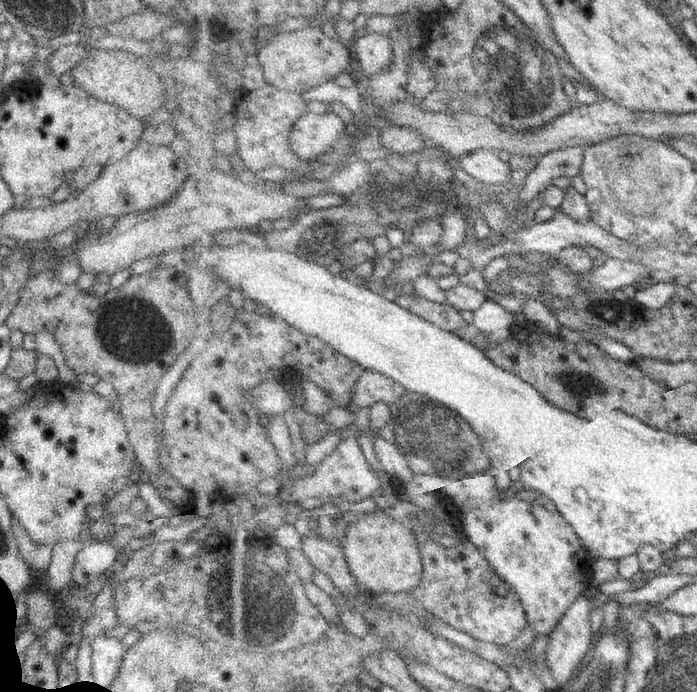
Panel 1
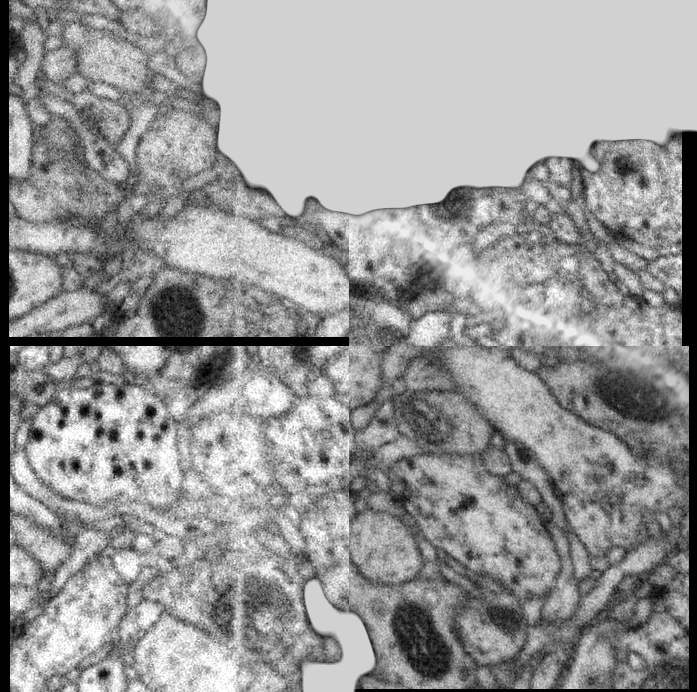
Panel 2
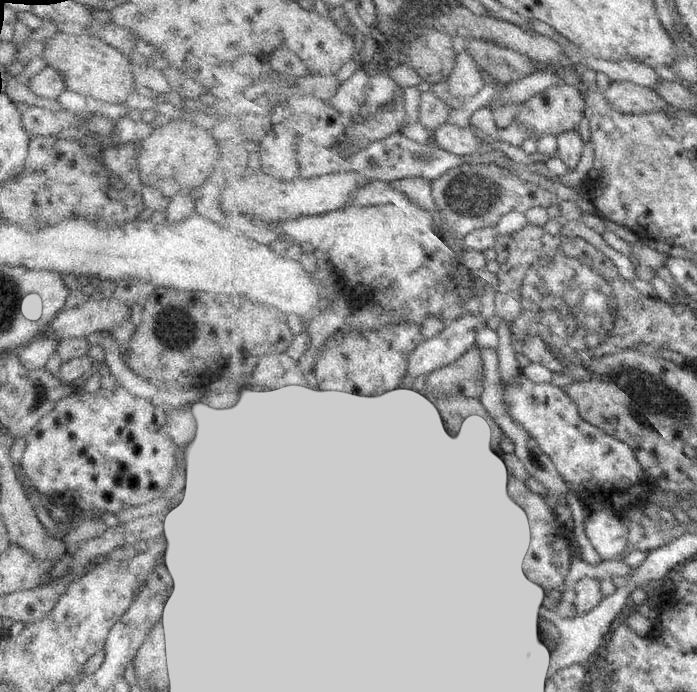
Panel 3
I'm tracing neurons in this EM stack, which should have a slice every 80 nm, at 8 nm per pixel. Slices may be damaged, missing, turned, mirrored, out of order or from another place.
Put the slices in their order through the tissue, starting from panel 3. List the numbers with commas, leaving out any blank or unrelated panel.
3, 2, 1

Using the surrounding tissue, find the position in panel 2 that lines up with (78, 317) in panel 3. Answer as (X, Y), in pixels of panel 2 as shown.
(81, 302)

